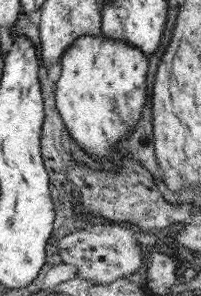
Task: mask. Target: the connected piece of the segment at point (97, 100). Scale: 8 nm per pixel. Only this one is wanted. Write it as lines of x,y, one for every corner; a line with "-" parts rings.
80,36
62,56
56,108
72,140
96,162
110,160
122,138
134,130
146,100
146,56
140,48
108,36

